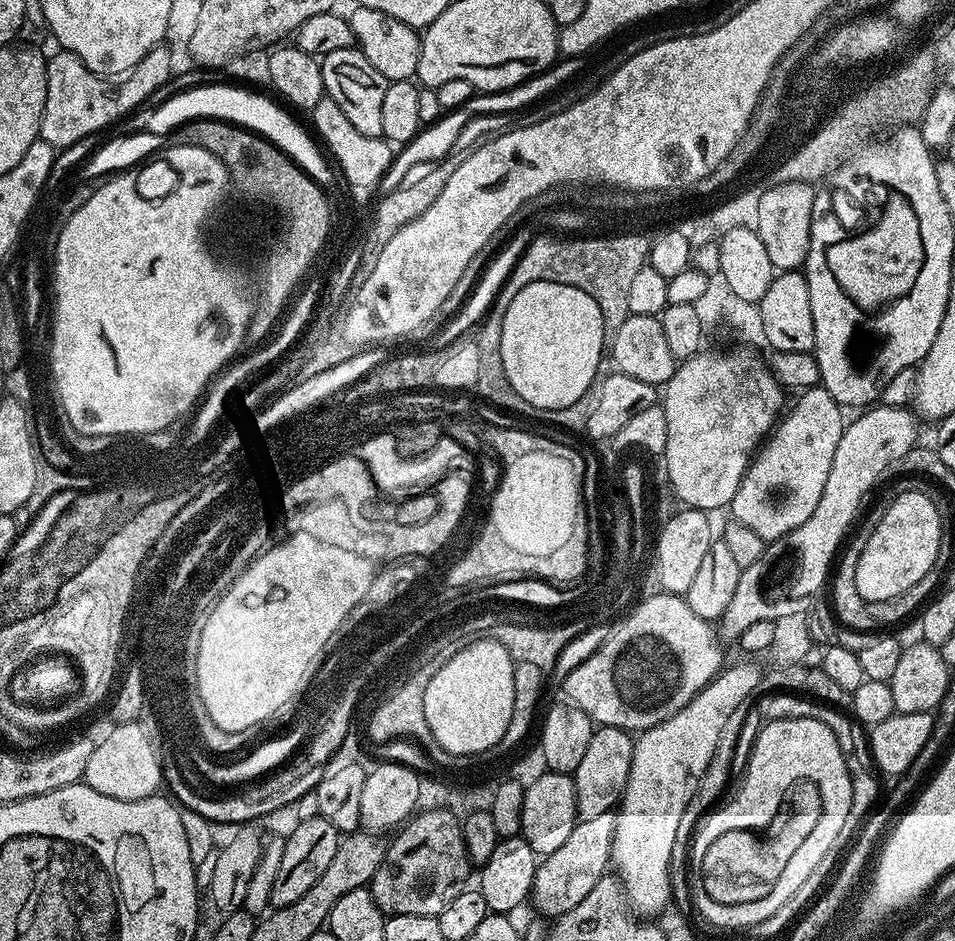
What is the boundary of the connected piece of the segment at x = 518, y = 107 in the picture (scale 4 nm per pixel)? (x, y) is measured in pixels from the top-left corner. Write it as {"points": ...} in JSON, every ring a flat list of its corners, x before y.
{"points":[[565,57,564,59,557,61,546,71,540,72,538,75,532,76,530,79,524,80,522,83,516,84,514,87,508,88,504,92,473,95,473,97,468,99,462,107,453,109,452,111,441,115,435,123,423,127,420,132,417,133,417,136,397,153,397,156,393,159,392,165,389,168,389,172,384,174,379,182,379,191,382,190,381,193,384,194,392,192,417,168,431,165,443,159,454,146,464,127,466,127,469,121,474,117,487,114,521,111,522,109,545,99,548,95,551,95,554,91,563,87,566,84,564,82,568,81,581,70,582,63,584,62,581,57]]}

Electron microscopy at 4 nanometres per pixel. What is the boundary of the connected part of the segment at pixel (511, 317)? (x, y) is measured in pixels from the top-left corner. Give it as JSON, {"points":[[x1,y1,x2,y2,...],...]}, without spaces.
{"points":[[543,278,533,279,532,284,526,286,522,290,518,290,518,294,514,294,514,302,510,302,508,308,503,309,500,320,500,365,504,368,504,379,512,376,511,384,517,384,520,392,524,392,528,396,528,400,533,400,537,406,543,408,564,408,571,404,578,403,589,395,590,389,593,387,593,381,597,379,600,368,600,355,606,352,606,333,604,323,602,322,602,310,598,310,598,302,594,298,590,298,590,294,586,294,586,290,578,290,574,286,566,286,558,282,550,282]]}

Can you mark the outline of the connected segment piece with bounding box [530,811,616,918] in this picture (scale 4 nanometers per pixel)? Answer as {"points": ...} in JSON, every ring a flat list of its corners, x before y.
{"points":[[615,811,577,822,574,830,570,830,570,838,566,838,566,843,537,863,530,904,538,911,545,912,540,914,548,918,574,910,574,906,578,906,578,902,582,902,582,898,586,898,586,894,590,894,590,890,594,890,594,886,598,886,598,882,609,871,615,829]]}

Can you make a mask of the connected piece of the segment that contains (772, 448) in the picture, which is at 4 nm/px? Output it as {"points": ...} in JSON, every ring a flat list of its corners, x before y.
{"points":[[823,386,805,388,797,396,800,397,789,410,788,417,786,412,752,457,730,505,731,519,742,526,750,526,750,530,754,530,754,534,758,534,758,538,766,542,790,534,790,530,802,526,802,522,806,522,806,518,814,514,814,506,818,506,818,498,822,498,826,490,826,478,830,474,830,462,834,462,838,438,842,438,844,433,846,416,843,416,845,413,842,406]]}

